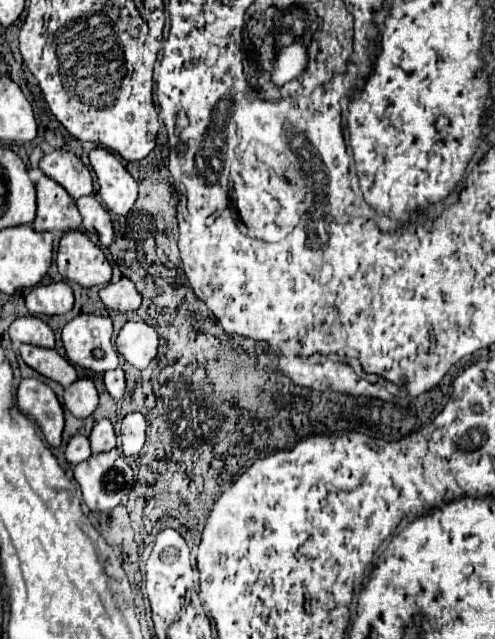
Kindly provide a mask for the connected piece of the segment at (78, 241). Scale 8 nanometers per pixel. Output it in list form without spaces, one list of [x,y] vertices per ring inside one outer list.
[[[69,231],[63,235],[59,249],[57,249],[57,267],[63,279],[75,281],[81,287],[93,287],[93,285],[105,285],[111,281],[111,265],[103,251],[83,233],[83,231]]]

